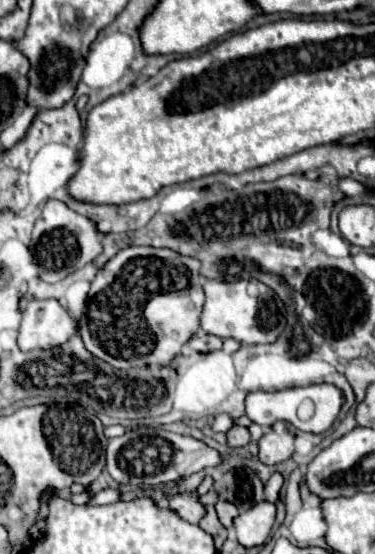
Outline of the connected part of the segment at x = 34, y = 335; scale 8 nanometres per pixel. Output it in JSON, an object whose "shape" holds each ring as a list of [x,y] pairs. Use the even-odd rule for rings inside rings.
{"shape":[[[32,300],[24,312],[18,346],[20,350],[52,350],[66,344],[76,332],[76,320],[56,300]]]}

